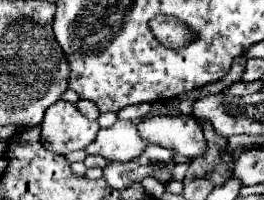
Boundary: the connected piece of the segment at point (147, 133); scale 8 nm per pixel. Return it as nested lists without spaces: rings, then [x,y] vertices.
[[[152,114],[138,122],[138,132],[142,140],[174,150],[186,158],[196,158],[206,148],[202,126],[192,116]]]

